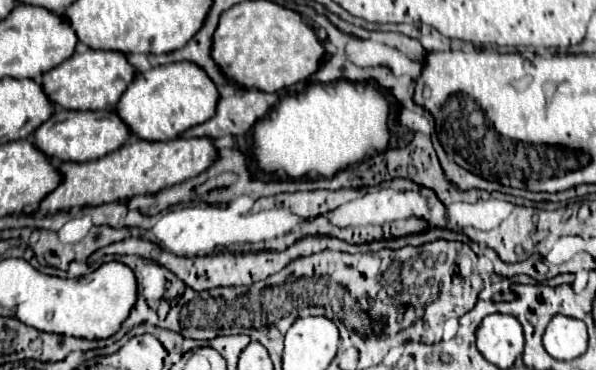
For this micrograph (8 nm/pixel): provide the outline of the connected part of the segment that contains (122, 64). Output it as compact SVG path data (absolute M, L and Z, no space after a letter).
M78 43L73 57L57 65L55 69L43 73L41 87L53 105L75 109L75 111L109 111L117 105L119 97L125 93L127 85L133 81L135 69L123 53L117 51L93 51Z

